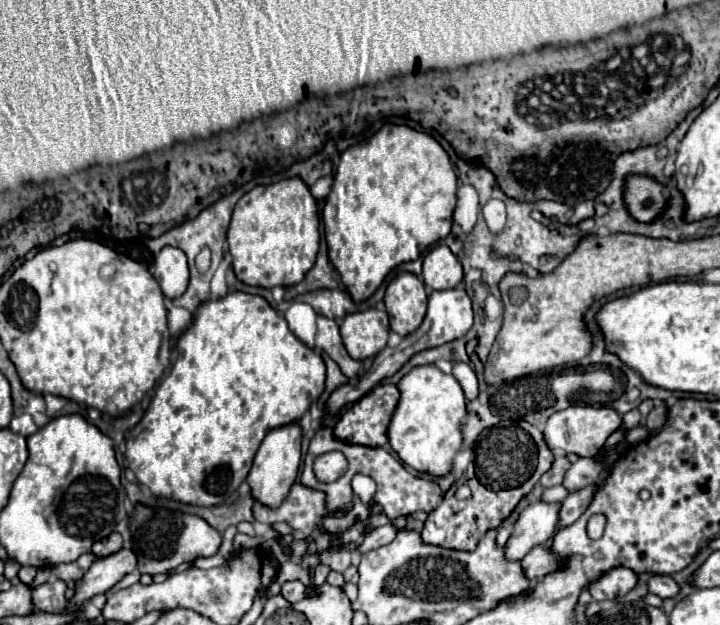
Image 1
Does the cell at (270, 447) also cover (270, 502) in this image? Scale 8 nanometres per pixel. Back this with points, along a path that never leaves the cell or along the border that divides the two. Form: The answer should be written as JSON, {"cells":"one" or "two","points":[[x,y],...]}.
{"cells":"one","points":[[269,465]]}

